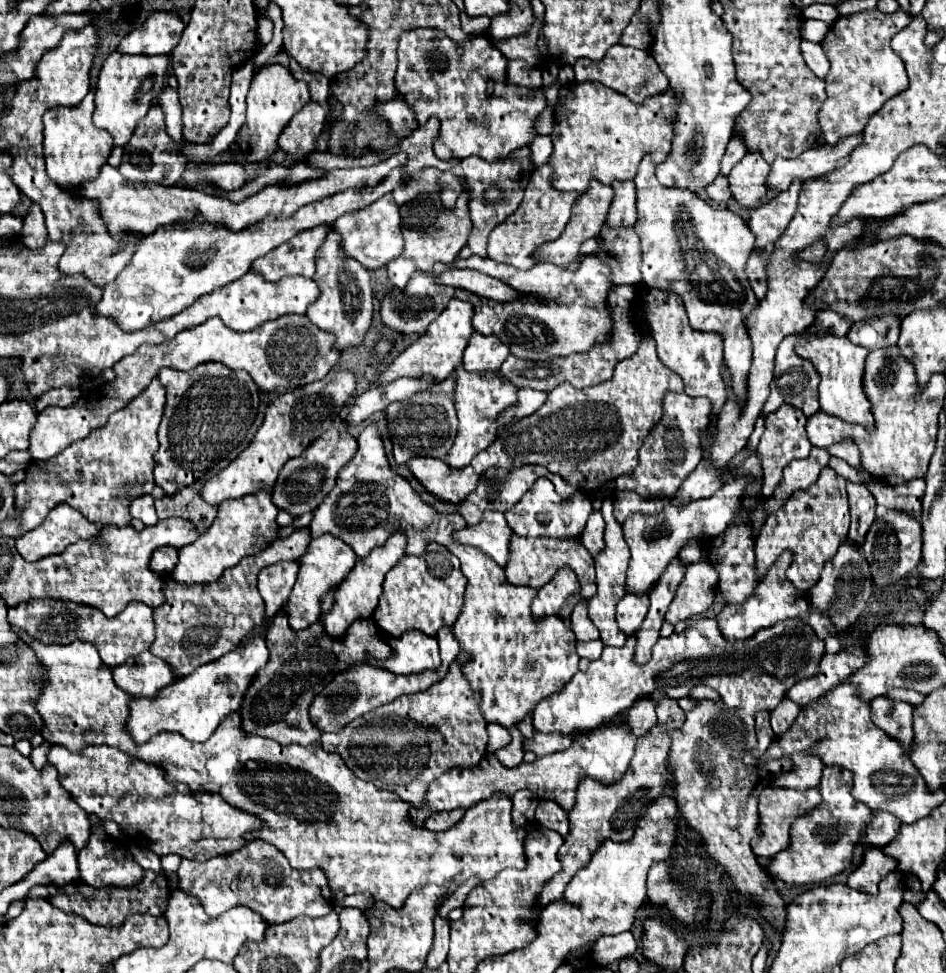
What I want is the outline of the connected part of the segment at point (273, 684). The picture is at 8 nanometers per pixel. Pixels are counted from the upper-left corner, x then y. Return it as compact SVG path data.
M278 611L274 623L268 629L266 645L270 649L270 661L254 677L254 683L246 693L246 701L242 705L240 715L246 733L270 737L282 745L286 743L308 745L320 741L320 731L312 725L308 717L308 707L312 699L334 679L334 675L354 665L368 663L368 657L382 661L392 655L374 619L364 619L364 617L354 621L354 625L350 625L350 629L346 629L346 635L340 639L330 637L324 631L324 625L316 621L314 625L296 631L292 641L292 629L288 625L288 617L282 611Z

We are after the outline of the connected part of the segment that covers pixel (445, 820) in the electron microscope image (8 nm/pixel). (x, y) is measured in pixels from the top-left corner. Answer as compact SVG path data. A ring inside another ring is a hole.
M454 809L450 813L434 813L426 819L424 827L430 831L444 831L444 829L452 827L454 823L458 823L462 819L462 815L464 815L464 809Z

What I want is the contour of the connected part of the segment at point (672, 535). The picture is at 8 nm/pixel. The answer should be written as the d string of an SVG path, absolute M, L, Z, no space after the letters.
M734 479L732 483L724 483L712 497L708 499L698 499L690 501L686 505L666 505L662 513L656 515L642 515L642 513L632 513L624 523L624 539L630 547L630 567L626 573L626 593L634 595L646 595L666 569L668 561L678 555L678 549L686 545L686 541L696 539L700 535L714 537L726 529L726 525L732 521L732 517L738 513L740 497L744 495L746 479Z

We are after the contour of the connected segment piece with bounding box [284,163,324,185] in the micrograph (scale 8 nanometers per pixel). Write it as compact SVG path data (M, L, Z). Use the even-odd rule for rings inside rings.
M298 163L292 167L292 173L290 173L290 179L284 183L284 185L292 185L292 183L300 183L300 181L306 181L306 179L312 179L312 177L322 177L324 171L314 171L310 167L306 167L304 163Z

